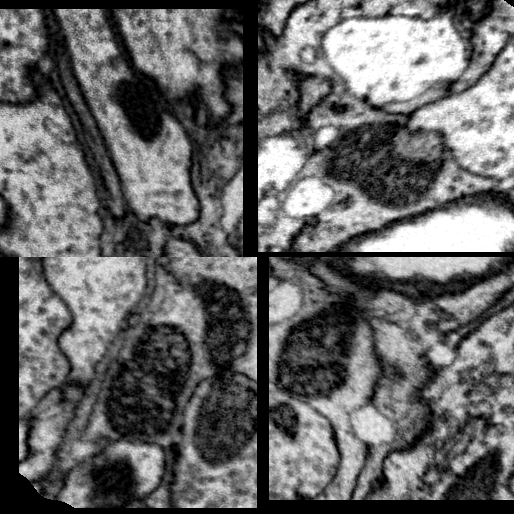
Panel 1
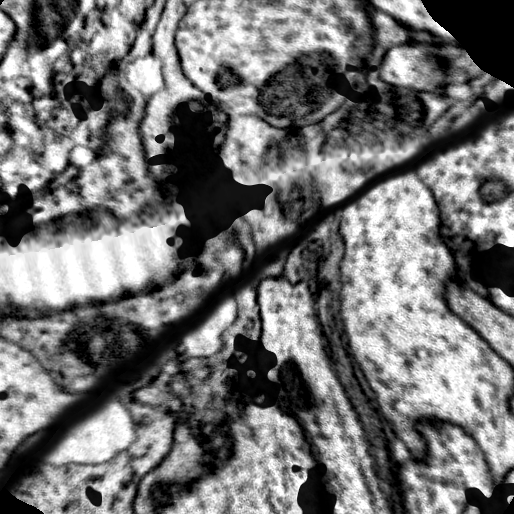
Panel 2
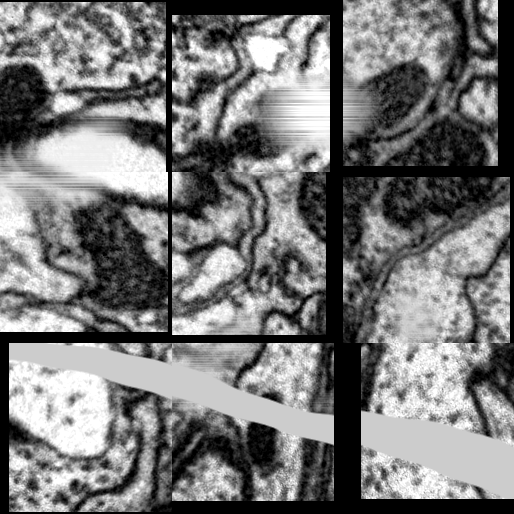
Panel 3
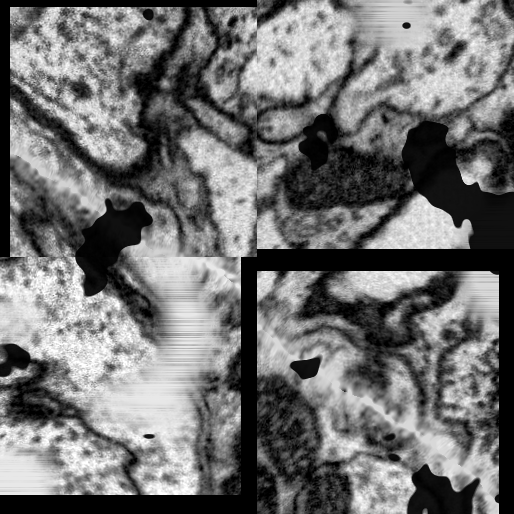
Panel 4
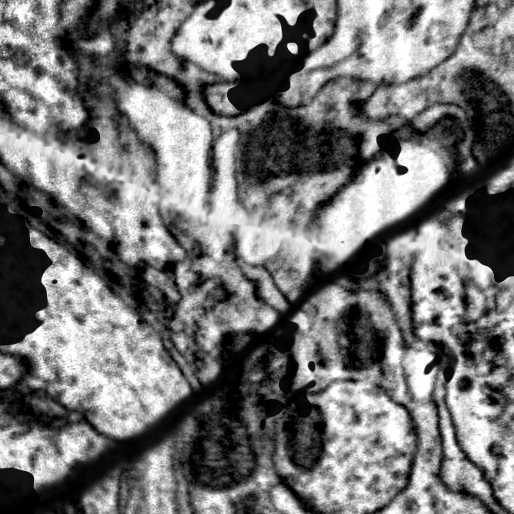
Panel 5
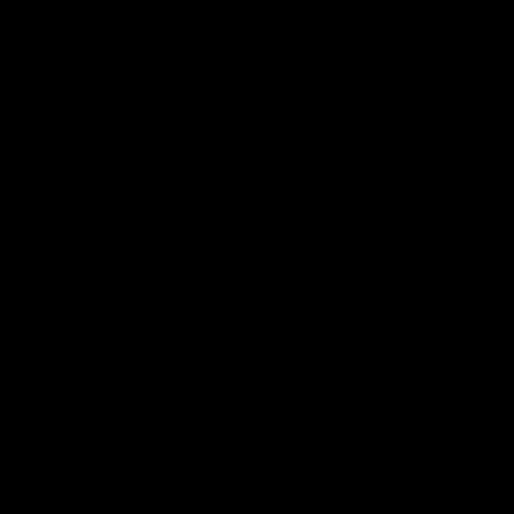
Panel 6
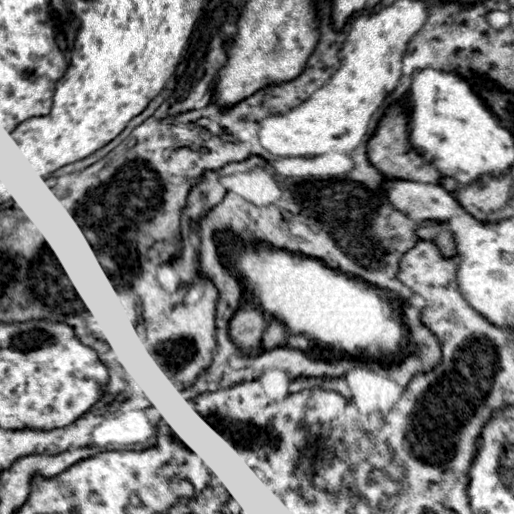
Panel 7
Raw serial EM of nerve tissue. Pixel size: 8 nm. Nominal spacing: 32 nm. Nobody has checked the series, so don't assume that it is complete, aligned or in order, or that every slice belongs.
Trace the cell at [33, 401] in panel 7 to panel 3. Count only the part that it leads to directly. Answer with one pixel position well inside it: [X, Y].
[380, 56]

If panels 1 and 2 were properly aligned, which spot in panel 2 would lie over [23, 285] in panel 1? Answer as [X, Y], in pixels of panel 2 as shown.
[456, 197]

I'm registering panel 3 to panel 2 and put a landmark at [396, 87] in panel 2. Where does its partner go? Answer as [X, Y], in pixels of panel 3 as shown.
[465, 124]

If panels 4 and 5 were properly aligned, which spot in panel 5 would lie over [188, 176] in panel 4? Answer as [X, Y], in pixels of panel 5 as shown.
[141, 140]

